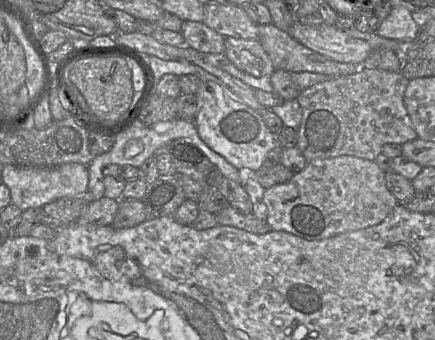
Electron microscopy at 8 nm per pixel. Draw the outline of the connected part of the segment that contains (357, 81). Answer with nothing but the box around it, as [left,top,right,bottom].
[296,68,417,162]

